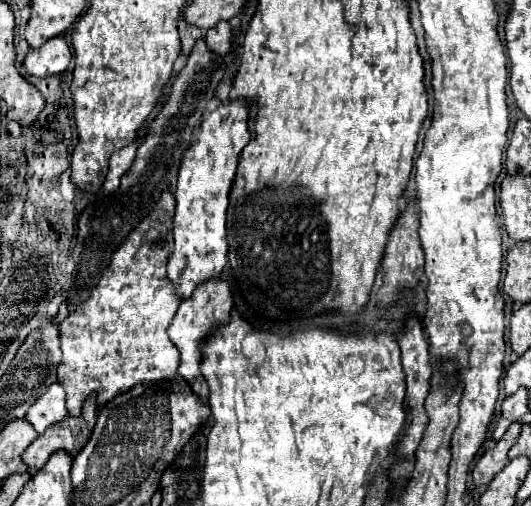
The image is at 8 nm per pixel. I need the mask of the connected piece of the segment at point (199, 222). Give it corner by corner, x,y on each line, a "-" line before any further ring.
234,100
218,106
218,110
204,118
200,124
198,142
182,158
178,186
174,192
174,252
168,260
168,280
172,282
174,294
180,300
190,298
200,284
222,276
222,270
228,262
228,194
236,176
238,156
248,142
248,104
244,100

